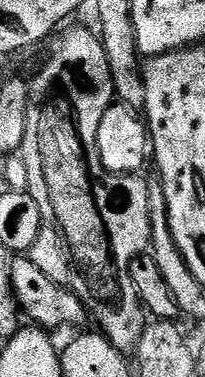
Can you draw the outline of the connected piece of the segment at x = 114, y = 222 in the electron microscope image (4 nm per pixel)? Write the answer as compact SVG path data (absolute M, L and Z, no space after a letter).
M63 28L49 42L50 58L46 61L46 66L38 73L38 78L32 81L33 88L36 92L32 97L32 104L28 111L28 131L24 131L24 143L20 150L20 156L28 171L28 191L32 199L40 207L43 218L52 223L54 229L58 231L65 248L68 250L69 262L73 269L73 276L69 281L69 288L80 300L86 304L86 312L95 321L97 328L103 337L107 337L117 349L123 351L137 350L138 341L142 338L142 332L145 331L148 324L148 314L142 308L142 302L138 299L136 287L132 287L132 275L130 274L130 264L132 259L136 259L141 253L147 252L151 248L151 237L153 235L150 227L149 211L149 184L145 176L142 175L119 175L108 171L104 163L100 163L100 151L96 147L96 134L100 132L100 119L104 119L104 111L108 111L110 105L115 104L116 96L114 89L113 73L109 67L108 55L105 53L105 47L102 45L101 36L96 35L93 29L66 29Z

